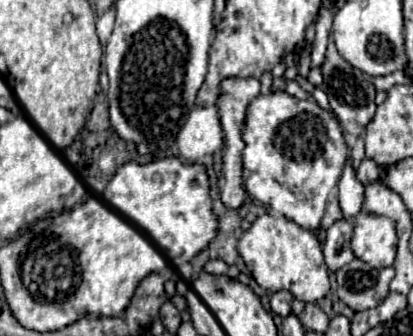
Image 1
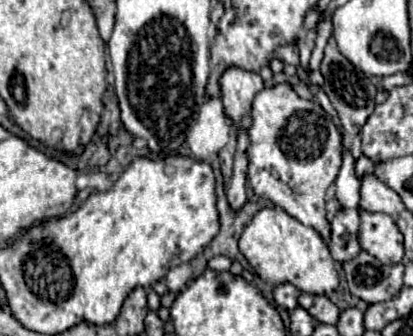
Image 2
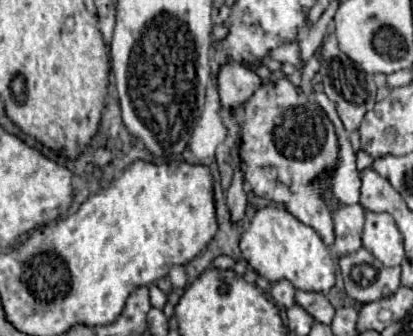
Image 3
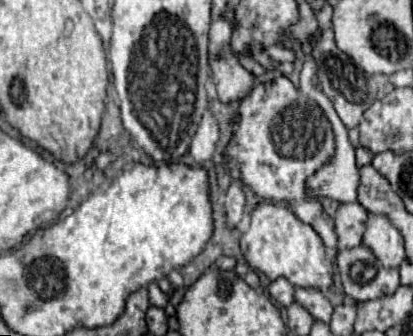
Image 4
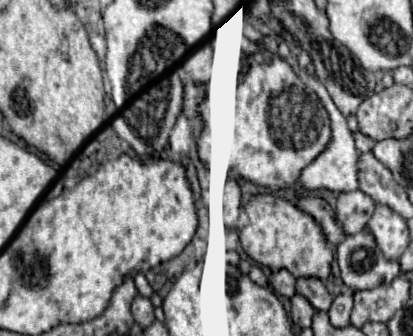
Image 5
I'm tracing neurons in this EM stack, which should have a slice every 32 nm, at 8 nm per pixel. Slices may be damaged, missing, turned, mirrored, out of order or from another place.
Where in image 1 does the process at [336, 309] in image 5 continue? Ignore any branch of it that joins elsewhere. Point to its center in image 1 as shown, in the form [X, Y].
[339, 333]

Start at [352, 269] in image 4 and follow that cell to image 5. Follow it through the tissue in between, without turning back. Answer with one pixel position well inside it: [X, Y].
[361, 265]

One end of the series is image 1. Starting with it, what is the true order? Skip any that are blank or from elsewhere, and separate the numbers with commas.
1, 2, 3, 4, 5

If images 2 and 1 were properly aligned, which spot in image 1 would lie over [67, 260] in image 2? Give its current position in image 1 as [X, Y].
[70, 256]

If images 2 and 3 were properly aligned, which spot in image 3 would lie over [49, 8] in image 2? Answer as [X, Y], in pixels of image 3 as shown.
[56, 9]

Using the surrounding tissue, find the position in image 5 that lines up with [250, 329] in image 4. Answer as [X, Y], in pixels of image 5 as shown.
[256, 324]

